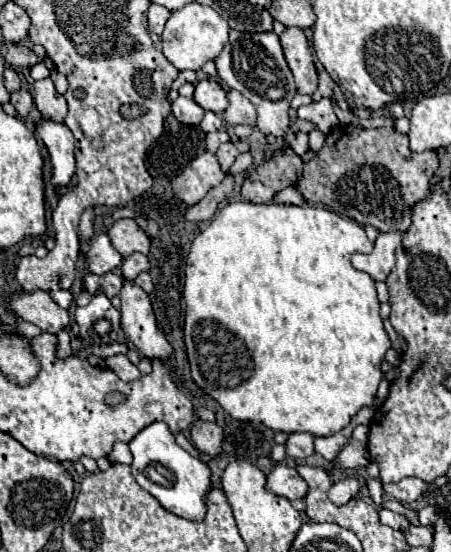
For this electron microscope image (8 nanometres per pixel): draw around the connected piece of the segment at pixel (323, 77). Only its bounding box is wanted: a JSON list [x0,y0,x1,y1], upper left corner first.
[313,68,335,102]

